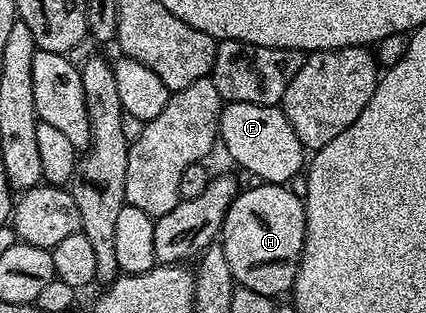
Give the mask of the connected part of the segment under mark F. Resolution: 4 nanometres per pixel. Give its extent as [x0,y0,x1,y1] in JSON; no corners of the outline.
[219,102,306,185]

